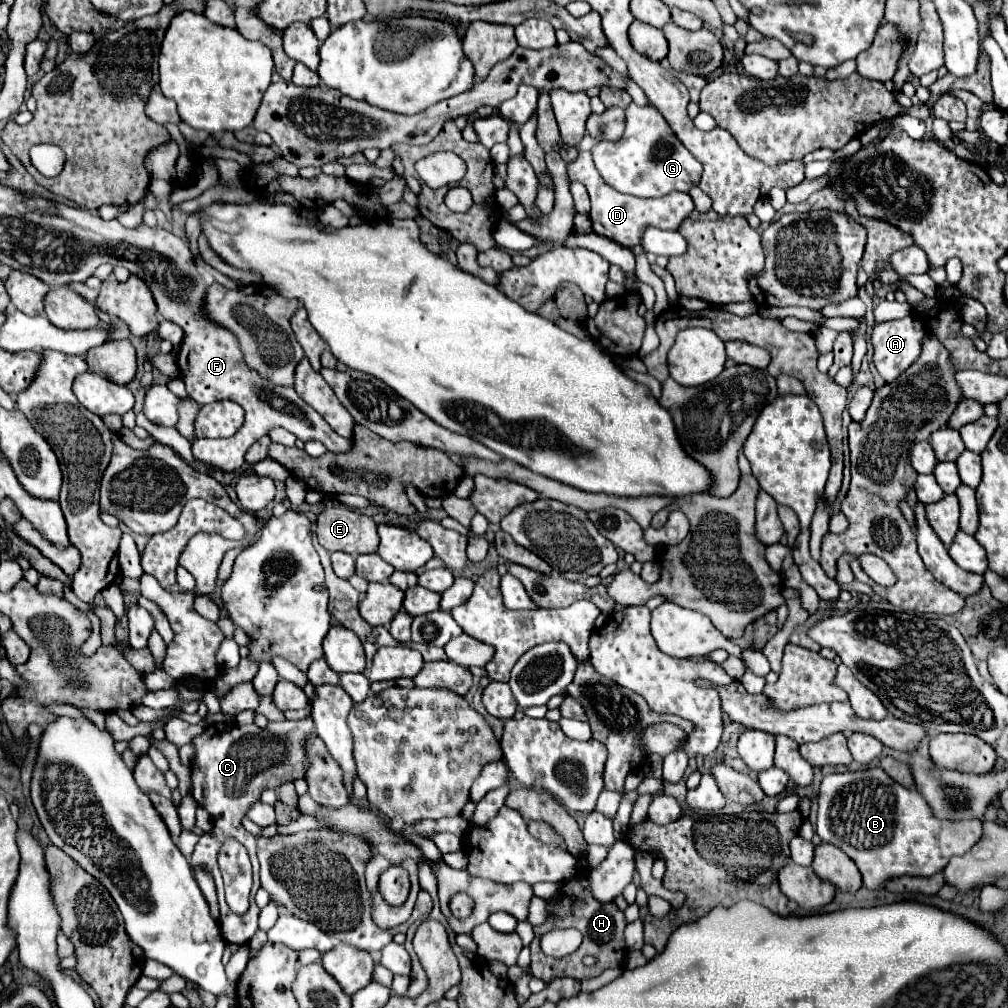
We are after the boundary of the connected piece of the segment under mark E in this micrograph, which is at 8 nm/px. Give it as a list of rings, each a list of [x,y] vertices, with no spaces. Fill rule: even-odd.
[[[347,507],[323,509],[317,517],[319,543],[329,551],[345,551],[353,557],[377,553],[379,535],[371,517]]]

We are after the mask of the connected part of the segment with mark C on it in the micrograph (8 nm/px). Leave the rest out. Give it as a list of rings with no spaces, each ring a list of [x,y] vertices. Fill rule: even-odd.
[[[311,717],[299,719],[299,721],[269,721],[265,729],[249,723],[249,725],[239,725],[239,723],[213,723],[205,729],[203,735],[193,739],[195,745],[195,759],[193,759],[193,769],[191,769],[191,779],[193,779],[193,795],[197,797],[199,805],[205,807],[211,813],[213,819],[213,831],[205,833],[199,837],[199,843],[195,845],[195,851],[191,855],[189,865],[191,867],[203,867],[213,879],[217,895],[219,895],[219,905],[221,905],[221,935],[225,937],[227,943],[237,943],[243,945],[247,943],[255,931],[257,931],[257,917],[259,917],[259,907],[255,903],[255,893],[259,889],[259,861],[257,861],[257,837],[247,833],[245,827],[241,825],[241,819],[245,811],[259,799],[259,795],[265,789],[277,789],[281,783],[287,781],[297,781],[303,779],[307,769],[309,769],[309,759],[307,753],[303,751],[307,747],[307,737],[315,735],[315,725]],[[227,839],[237,839],[249,853],[251,863],[253,863],[253,889],[251,889],[251,907],[243,915],[235,915],[227,901],[225,901],[224,882],[219,865],[217,865],[217,853],[223,841]]]

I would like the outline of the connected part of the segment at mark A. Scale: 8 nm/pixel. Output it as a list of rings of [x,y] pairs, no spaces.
[[[915,313],[899,321],[883,321],[873,325],[873,363],[885,383],[895,381],[919,357],[925,333],[927,327]]]

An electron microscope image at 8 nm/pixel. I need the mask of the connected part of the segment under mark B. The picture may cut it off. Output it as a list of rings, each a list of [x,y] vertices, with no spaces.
[[[881,767],[855,771],[855,773],[831,773],[823,777],[819,791],[819,813],[817,813],[817,835],[831,845],[843,849],[859,867],[863,885],[871,891],[881,889],[887,881],[911,875],[931,877],[945,869],[953,855],[967,853],[981,837],[981,821],[939,821],[933,817],[931,807],[915,789],[905,789],[897,781],[891,781]]]

